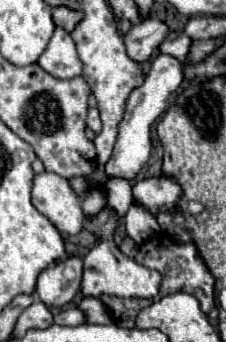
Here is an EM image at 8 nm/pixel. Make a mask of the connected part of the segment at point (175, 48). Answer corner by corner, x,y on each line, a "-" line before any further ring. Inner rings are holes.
176,31
176,39
162,41
160,53
168,53
168,55
174,55
176,59
184,61
186,53
188,53
188,45
190,45
190,37
184,31

